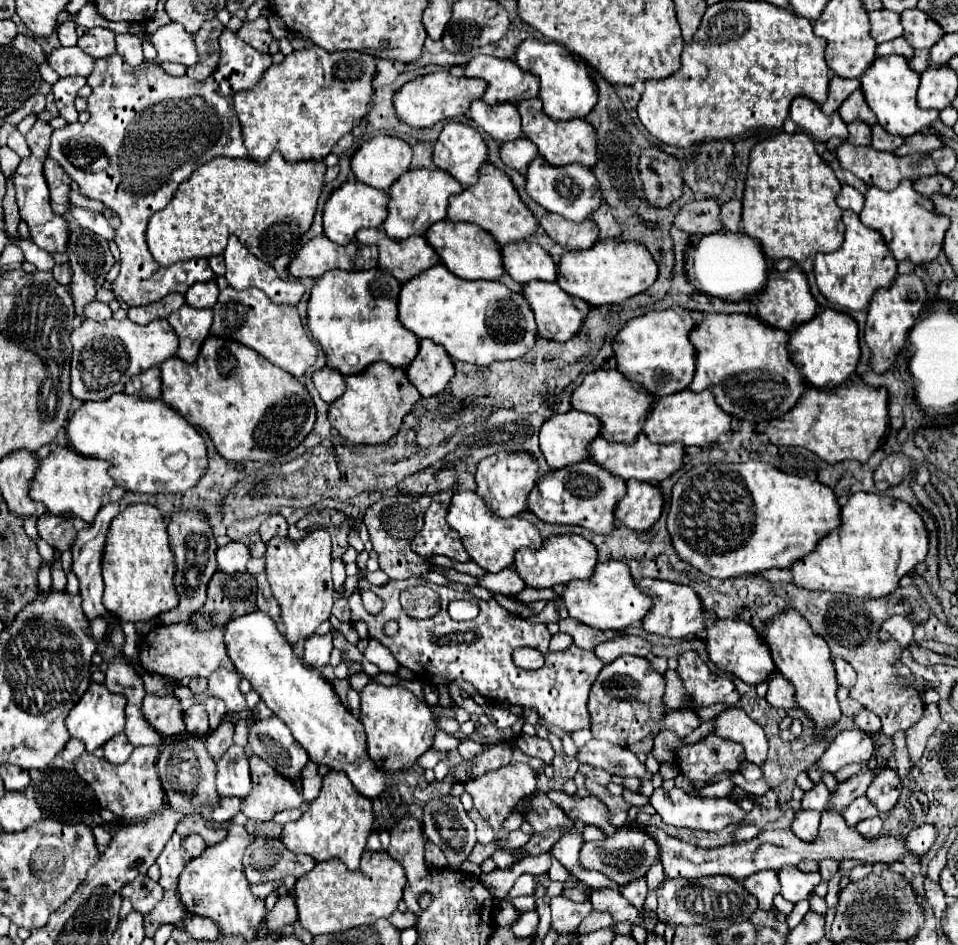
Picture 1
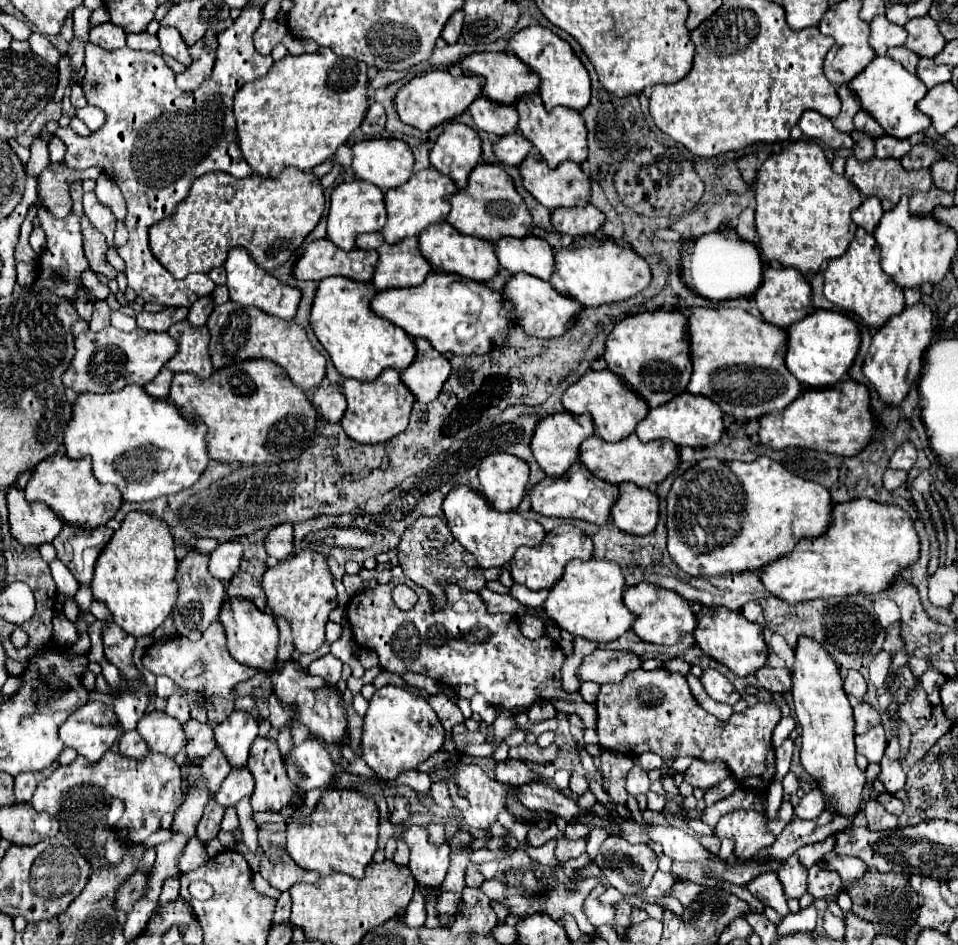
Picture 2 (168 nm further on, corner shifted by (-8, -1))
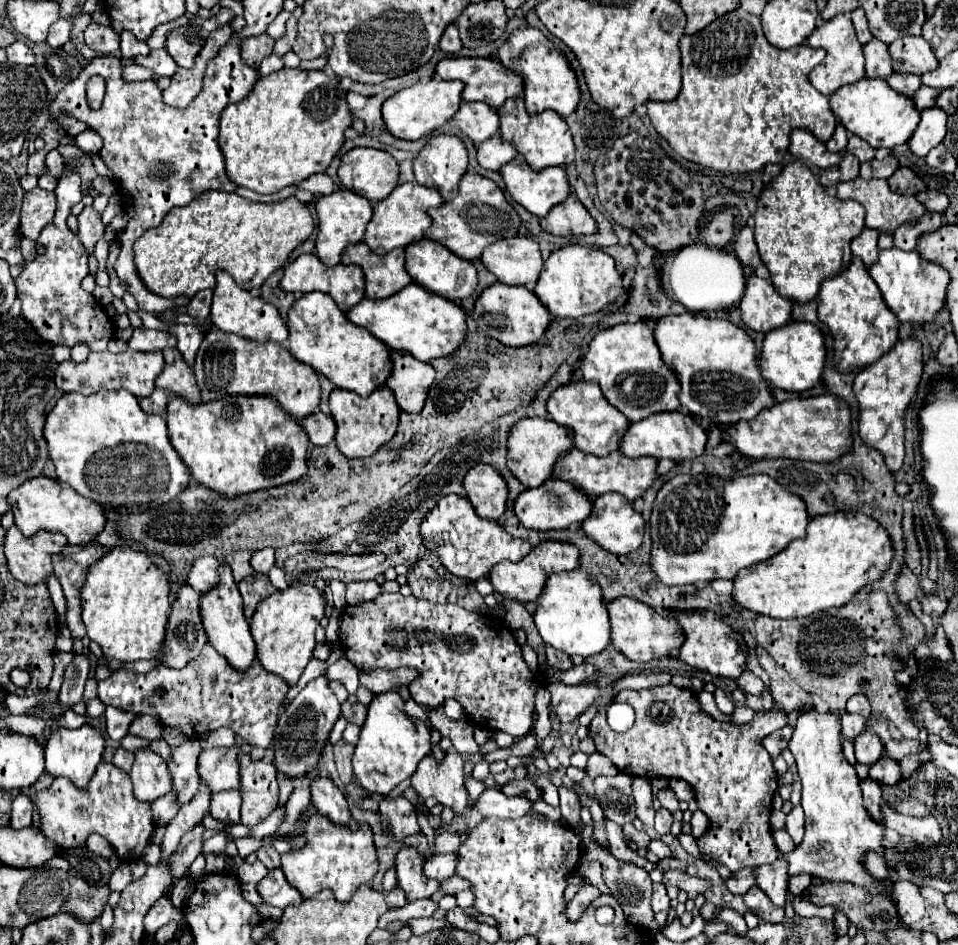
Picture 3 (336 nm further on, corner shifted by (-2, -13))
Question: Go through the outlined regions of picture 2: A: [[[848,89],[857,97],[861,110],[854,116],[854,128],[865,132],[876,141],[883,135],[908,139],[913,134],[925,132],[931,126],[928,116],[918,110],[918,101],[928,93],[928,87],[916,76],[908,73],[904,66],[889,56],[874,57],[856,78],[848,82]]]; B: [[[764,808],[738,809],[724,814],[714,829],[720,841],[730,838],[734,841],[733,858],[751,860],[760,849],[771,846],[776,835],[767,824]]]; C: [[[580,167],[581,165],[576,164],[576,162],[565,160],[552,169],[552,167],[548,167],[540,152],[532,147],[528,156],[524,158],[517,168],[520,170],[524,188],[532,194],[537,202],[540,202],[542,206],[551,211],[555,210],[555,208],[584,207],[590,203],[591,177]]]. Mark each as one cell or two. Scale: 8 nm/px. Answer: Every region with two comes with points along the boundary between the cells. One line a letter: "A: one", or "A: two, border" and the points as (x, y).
A: two, border (861, 110), (863, 109), (885, 134)
B: one
C: one

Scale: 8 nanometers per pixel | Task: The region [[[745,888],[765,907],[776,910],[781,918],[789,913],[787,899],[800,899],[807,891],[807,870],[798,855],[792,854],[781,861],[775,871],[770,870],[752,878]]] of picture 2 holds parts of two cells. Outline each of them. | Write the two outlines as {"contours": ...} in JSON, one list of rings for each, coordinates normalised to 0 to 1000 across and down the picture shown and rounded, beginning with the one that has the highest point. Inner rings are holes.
{"contours":[[[[827,904],[823,909],[815,911],[809,925],[814,931],[822,951],[835,951],[842,943],[842,921],[836,914],[833,905]]],[[[804,921],[785,929],[784,933],[778,937],[785,948],[788,948],[799,960],[810,963],[813,970],[822,969],[824,959],[822,948],[818,947],[816,937],[809,922]]]]}

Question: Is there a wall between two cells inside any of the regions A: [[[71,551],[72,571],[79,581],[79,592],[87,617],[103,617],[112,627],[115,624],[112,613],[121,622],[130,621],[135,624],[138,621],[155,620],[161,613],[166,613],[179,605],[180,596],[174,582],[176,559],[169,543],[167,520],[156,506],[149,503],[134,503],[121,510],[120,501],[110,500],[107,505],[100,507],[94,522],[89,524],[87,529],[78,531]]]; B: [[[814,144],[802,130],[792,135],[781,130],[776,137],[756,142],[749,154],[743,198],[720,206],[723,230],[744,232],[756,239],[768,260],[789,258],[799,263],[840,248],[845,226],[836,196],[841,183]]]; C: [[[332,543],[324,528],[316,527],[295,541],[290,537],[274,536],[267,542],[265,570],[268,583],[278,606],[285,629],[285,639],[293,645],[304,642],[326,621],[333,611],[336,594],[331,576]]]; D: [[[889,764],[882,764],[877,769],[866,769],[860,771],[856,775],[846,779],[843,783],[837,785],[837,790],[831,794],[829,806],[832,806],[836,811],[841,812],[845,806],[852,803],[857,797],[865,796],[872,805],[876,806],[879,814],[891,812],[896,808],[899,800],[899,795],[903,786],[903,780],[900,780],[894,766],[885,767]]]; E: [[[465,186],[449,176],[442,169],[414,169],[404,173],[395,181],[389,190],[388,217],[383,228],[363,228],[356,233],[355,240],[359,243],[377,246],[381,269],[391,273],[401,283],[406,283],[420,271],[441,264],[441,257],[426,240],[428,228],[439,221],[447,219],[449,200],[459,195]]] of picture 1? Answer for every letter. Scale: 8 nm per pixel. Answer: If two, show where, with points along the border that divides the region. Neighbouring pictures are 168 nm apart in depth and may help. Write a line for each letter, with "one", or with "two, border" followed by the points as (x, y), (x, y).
A: two, border (121, 510), (110, 521), (101, 561), (102, 604), (110, 614)
B: two, border (741, 200), (740, 216), (741, 231)
C: one
D: two, border (880, 767), (867, 786), (865, 795)
E: two, border (383, 228), (390, 237), (395, 239), (406, 238), (416, 233), (424, 234)

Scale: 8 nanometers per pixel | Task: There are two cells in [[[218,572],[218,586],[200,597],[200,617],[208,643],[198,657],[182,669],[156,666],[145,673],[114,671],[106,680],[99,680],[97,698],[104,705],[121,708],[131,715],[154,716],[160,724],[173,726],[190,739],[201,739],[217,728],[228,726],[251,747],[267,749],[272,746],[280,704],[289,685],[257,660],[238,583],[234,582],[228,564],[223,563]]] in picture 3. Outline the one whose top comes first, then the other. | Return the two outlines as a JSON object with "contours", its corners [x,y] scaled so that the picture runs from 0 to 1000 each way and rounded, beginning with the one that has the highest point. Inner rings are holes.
{"contours":[[[[233,596],[229,605],[228,620],[221,624],[210,628],[209,653],[217,680],[219,680],[228,692],[238,698],[240,705],[247,710],[257,710],[268,698],[267,681],[262,671],[260,656],[255,652],[254,634],[249,626],[248,617],[244,616],[242,603],[238,597]]],[[[215,680],[207,695],[190,708],[163,705],[151,712],[125,708],[117,711],[111,720],[103,720],[101,728],[101,739],[109,746],[126,749],[137,757],[161,758],[167,766],[181,768],[198,782],[210,782],[227,770],[238,768],[244,772],[252,784],[256,784],[262,790],[279,793],[284,789],[291,754],[293,754],[292,745],[297,740],[302,725],[289,713],[280,711],[269,698],[265,698],[257,710],[245,709],[234,694],[228,692],[219,680]]]]}

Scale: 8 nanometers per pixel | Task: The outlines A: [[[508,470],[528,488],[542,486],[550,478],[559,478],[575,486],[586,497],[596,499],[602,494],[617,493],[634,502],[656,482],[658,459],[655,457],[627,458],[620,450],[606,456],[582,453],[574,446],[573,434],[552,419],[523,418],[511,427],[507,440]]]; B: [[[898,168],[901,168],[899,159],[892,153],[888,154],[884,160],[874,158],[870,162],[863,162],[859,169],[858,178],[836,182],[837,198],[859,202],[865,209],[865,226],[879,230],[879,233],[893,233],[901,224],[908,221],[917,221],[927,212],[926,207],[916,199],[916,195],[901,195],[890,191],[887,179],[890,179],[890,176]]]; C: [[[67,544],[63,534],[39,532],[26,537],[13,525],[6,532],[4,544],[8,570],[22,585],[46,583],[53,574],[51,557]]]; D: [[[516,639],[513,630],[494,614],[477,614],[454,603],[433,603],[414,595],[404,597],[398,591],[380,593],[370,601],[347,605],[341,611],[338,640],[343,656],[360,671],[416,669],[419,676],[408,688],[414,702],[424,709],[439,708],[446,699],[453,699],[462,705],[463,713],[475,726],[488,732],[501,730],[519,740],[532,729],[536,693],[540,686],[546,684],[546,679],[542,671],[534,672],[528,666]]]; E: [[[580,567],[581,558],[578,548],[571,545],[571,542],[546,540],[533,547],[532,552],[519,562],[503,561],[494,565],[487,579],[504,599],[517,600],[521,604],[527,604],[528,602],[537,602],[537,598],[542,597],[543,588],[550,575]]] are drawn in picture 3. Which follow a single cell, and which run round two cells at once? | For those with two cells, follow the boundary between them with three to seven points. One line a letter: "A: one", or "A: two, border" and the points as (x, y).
A: two, border (574, 448), (572, 447), (566, 451), (555, 462), (551, 472), (553, 476)
B: two, border (859, 177), (861, 176), (864, 179), (871, 177), (886, 179)
C: one
D: one
E: one

